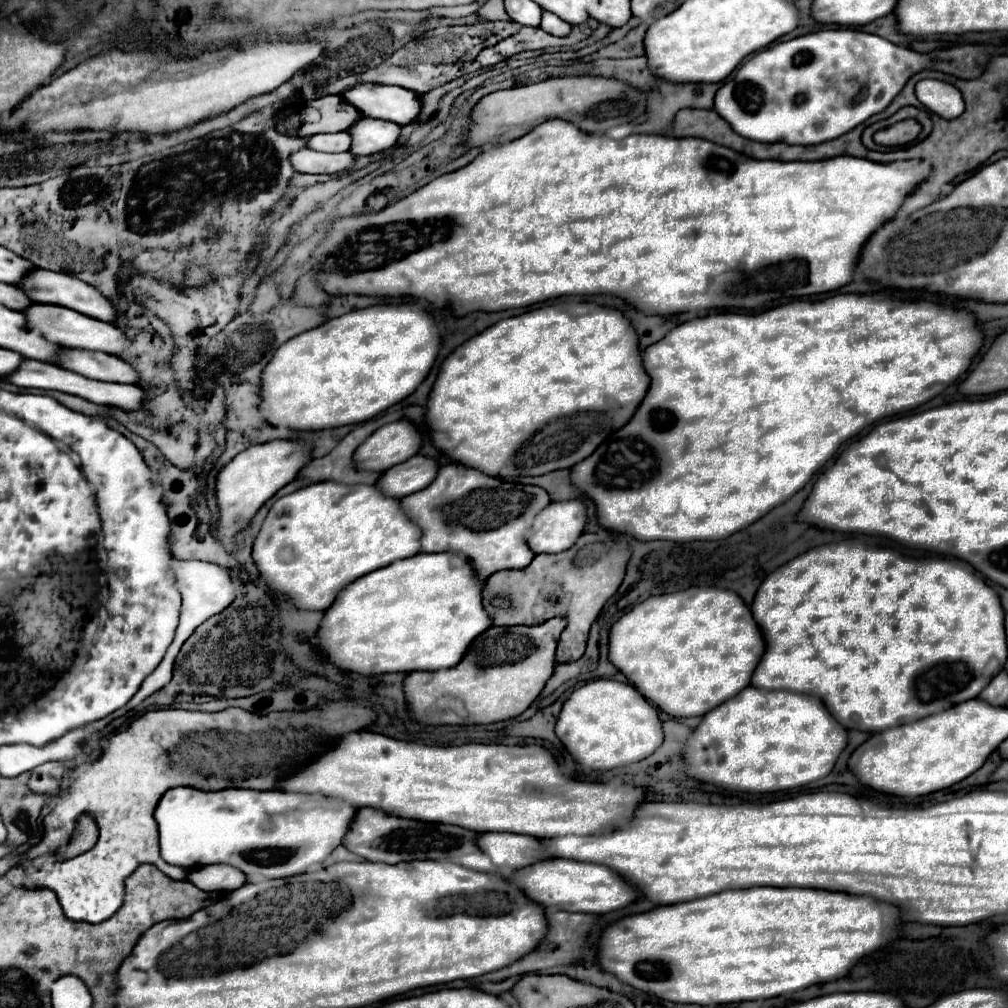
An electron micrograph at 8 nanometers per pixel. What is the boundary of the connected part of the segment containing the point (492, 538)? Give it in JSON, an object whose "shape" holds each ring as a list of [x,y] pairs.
{"shape":[[[443,465],[433,483],[401,499],[401,509],[413,525],[421,529],[419,553],[455,553],[465,557],[479,581],[495,571],[525,569],[533,561],[533,551],[525,543],[525,531],[539,511],[551,503],[541,487],[509,483],[487,477],[475,469]]]}

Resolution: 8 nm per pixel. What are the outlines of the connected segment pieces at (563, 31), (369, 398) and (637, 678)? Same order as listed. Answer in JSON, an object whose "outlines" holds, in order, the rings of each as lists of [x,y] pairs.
{"outlines":[[[[543,11],[543,15],[541,15],[541,25],[539,25],[543,31],[547,31],[547,33],[551,33],[551,35],[557,35],[557,37],[565,37],[565,35],[569,35],[569,31],[571,31],[571,25],[569,23],[565,23],[563,19],[559,19],[557,15],[553,15],[553,13],[549,13],[549,11]]],[[[373,305],[351,311],[283,343],[261,373],[261,415],[273,427],[323,431],[369,421],[409,397],[427,377],[441,347],[441,327],[415,305]]],[[[689,587],[677,593],[649,597],[617,619],[609,631],[609,661],[649,703],[673,717],[701,717],[743,691],[763,651],[765,641],[749,607],[737,593],[717,587]]]]}

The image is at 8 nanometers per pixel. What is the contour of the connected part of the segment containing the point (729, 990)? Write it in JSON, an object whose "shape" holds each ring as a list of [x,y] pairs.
{"shape":[[[803,887],[733,889],[613,921],[601,931],[597,965],[619,981],[671,1003],[725,1005],[757,1001],[845,977],[863,955],[893,941],[899,925],[899,909],[871,897]]]}

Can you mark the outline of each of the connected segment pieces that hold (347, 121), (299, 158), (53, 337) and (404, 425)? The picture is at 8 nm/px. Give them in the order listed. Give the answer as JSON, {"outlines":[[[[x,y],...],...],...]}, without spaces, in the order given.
{"outlines":[[[[327,95],[321,99],[311,101],[313,107],[319,111],[319,121],[301,125],[297,131],[297,137],[311,137],[317,133],[337,133],[337,131],[347,131],[355,119],[361,117],[361,113],[345,103],[339,95]]],[[[299,149],[291,157],[293,169],[299,173],[343,173],[355,165],[353,155],[347,153],[319,153],[313,149]]],[[[33,303],[23,311],[23,315],[35,333],[39,333],[41,337],[49,339],[55,345],[93,349],[93,351],[103,351],[109,355],[121,355],[123,351],[127,351],[127,337],[121,329],[113,327],[113,323],[105,323],[105,321],[97,321],[97,319],[87,317],[87,315],[79,315],[73,309],[65,309],[61,305]]],[[[395,421],[379,427],[357,451],[353,461],[361,471],[383,473],[401,461],[407,461],[417,453],[421,445],[419,431],[409,421]]]]}

